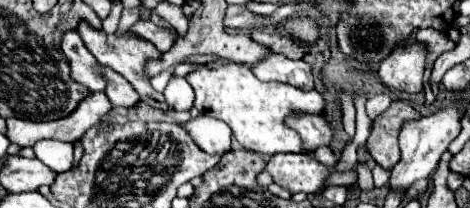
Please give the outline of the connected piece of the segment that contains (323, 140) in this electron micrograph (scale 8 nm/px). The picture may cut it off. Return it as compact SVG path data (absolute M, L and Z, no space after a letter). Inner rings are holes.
M292 112L286 124L296 130L304 142L304 154L312 154L320 146L328 146L334 136L334 128L326 114L304 114Z

